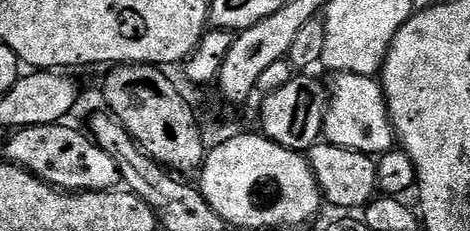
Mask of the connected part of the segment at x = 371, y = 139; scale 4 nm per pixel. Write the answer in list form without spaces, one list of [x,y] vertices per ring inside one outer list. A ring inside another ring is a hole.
[[[344,71],[334,72],[330,76],[331,80],[326,80],[325,86],[327,88],[327,112],[325,113],[325,121],[323,122],[322,138],[328,143],[337,145],[341,149],[353,149],[354,151],[360,151],[366,155],[372,157],[381,157],[385,152],[392,150],[396,146],[397,140],[395,137],[395,127],[391,124],[391,114],[387,108],[387,98],[383,92],[382,82],[378,78],[369,75],[358,75],[357,73],[345,73]]]

